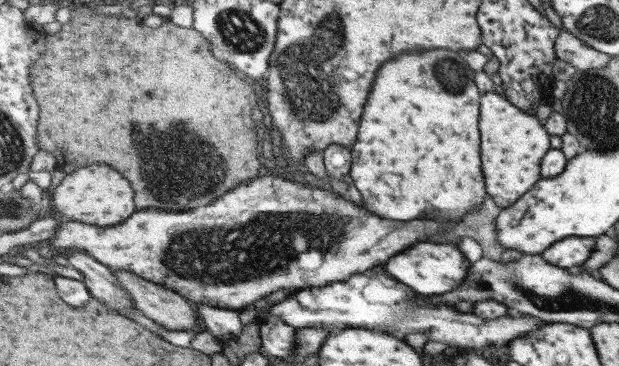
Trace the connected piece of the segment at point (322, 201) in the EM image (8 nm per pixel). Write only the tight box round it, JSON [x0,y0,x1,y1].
[49,174,443,311]

